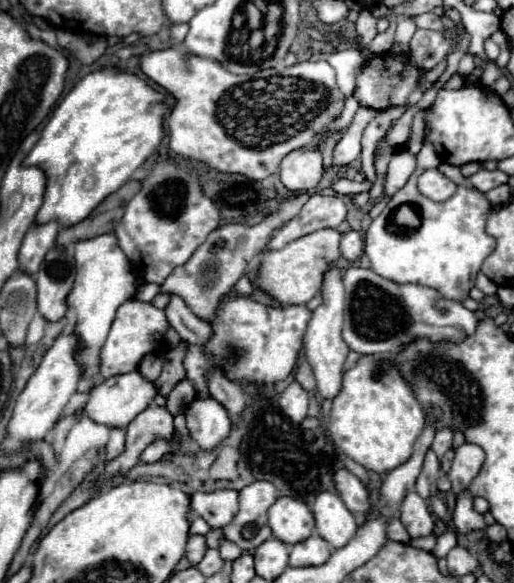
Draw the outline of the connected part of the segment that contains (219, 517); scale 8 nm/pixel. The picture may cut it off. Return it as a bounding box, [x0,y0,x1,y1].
[191,490,239,528]

